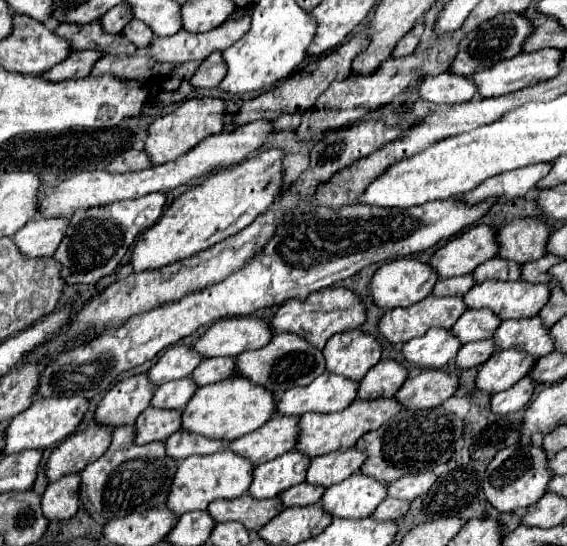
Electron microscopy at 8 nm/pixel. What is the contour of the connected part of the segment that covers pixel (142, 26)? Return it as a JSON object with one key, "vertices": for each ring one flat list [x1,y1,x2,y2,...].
{"vertices":[[133,18,133,20,127,24,127,28,123,28,123,36,127,36,137,48,143,48,143,46,147,46,147,44,153,40,151,28,149,28,145,22,137,20,137,18]]}

